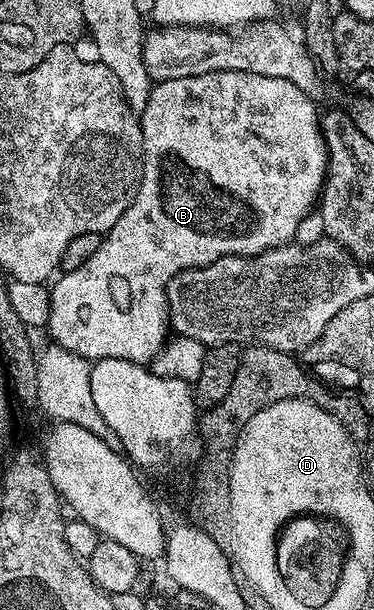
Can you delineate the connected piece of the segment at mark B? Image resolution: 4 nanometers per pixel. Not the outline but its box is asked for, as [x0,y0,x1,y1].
[48,71,328,364]

